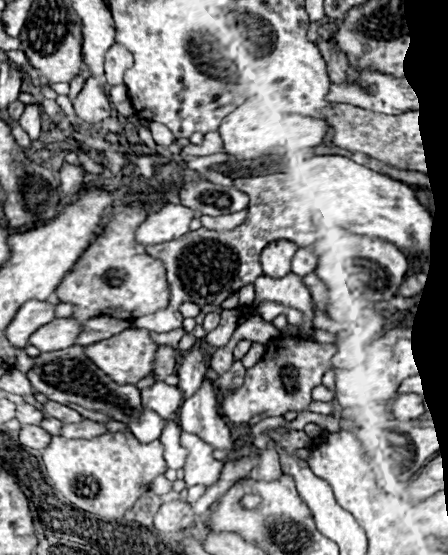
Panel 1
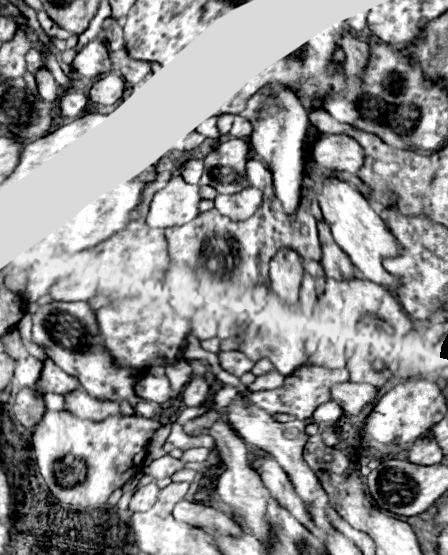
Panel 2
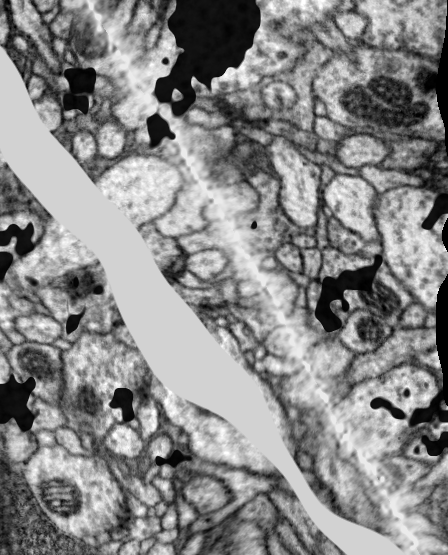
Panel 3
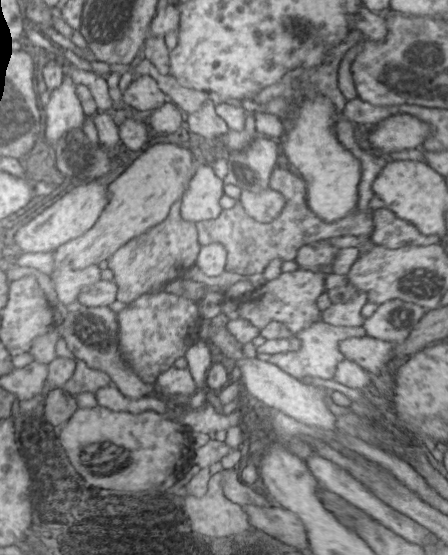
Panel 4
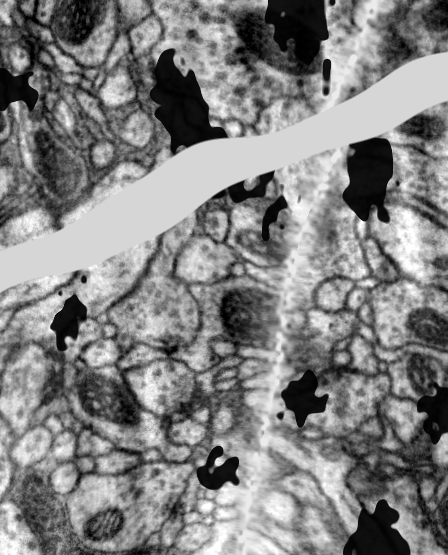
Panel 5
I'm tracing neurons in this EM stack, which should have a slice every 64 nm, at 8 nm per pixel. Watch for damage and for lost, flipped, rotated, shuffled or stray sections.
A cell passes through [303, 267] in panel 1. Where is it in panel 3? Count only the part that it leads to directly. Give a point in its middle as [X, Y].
[312, 258]

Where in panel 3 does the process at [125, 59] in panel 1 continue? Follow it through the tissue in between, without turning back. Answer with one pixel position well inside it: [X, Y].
[145, 17]

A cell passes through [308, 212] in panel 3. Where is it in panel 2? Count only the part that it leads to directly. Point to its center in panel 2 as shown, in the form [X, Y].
[280, 121]

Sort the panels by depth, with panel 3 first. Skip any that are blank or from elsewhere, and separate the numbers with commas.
3, 4, 2, 5, 1

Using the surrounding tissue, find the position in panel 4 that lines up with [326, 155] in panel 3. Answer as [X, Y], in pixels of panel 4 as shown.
[368, 142]

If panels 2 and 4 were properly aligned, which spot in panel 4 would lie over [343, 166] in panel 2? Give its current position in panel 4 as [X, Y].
[402, 148]

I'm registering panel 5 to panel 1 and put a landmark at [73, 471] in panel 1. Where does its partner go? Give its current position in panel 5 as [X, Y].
[97, 512]

